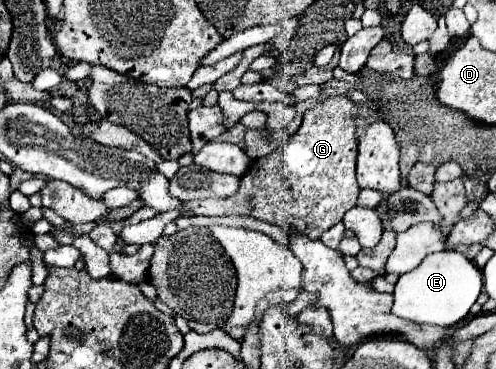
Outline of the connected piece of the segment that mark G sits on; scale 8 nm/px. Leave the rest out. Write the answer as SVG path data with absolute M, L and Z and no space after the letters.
M331 96L317 102L313 108L305 110L303 122L299 130L289 136L289 140L277 148L275 152L267 154L265 158L255 160L249 170L241 176L241 186L231 198L213 198L213 200L195 200L185 202L187 210L193 210L195 216L231 216L231 214L245 214L257 220L265 220L277 224L281 228L295 228L309 238L321 238L325 230L341 222L343 214L355 206L359 186L355 182L355 158L357 158L357 122L359 120L375 120L377 114L367 106L353 102L345 96Z

